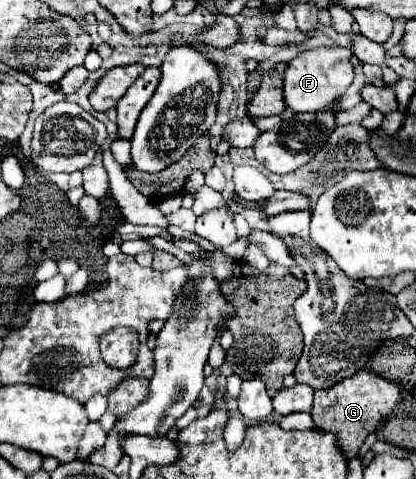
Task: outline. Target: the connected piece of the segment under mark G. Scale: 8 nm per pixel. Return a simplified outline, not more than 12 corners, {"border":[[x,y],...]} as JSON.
{"border":[[369,370],[317,390],[315,428],[351,460],[395,408],[399,388]]}

